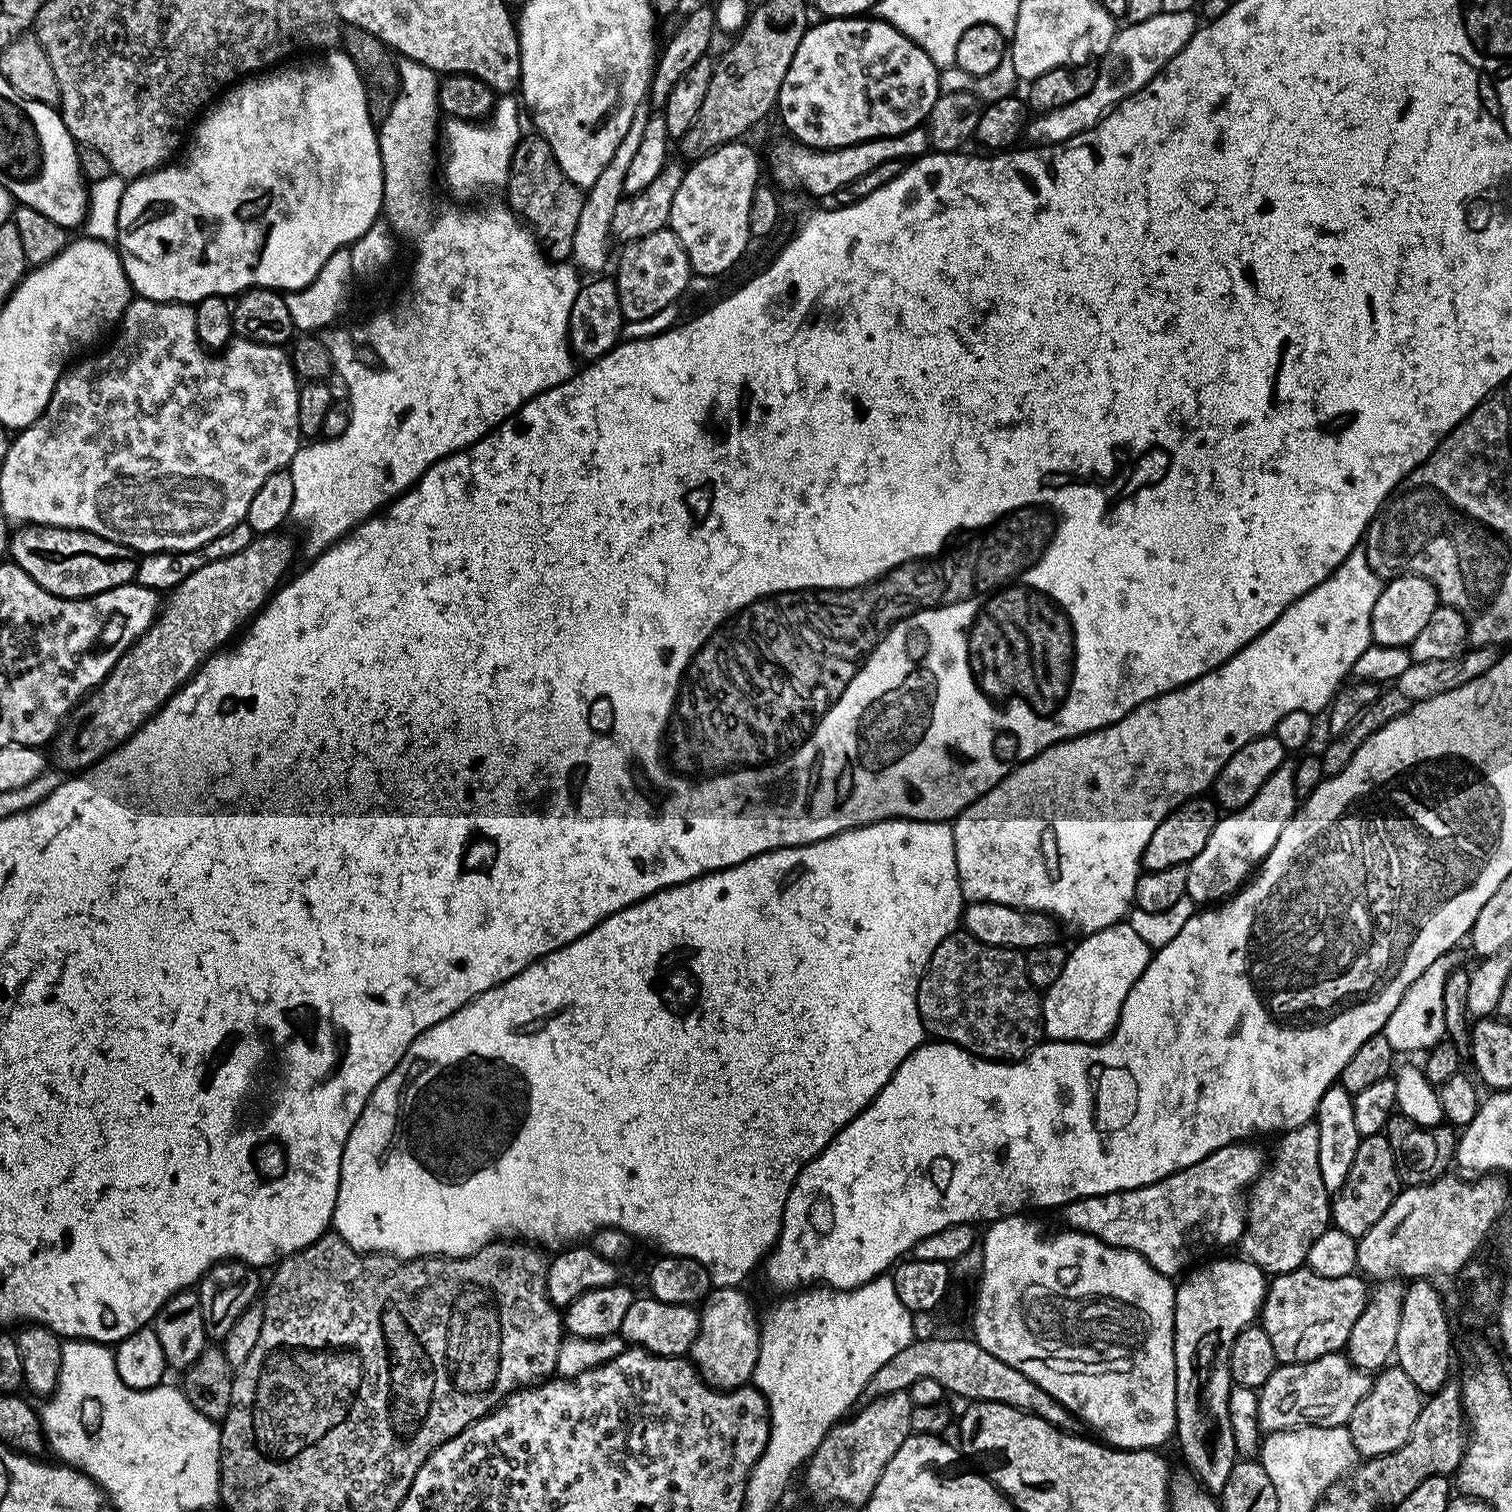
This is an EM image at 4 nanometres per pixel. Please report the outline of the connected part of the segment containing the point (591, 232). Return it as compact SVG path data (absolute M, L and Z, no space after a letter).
M647 103L640 104L634 114L634 122L630 122L630 130L626 130L622 142L618 142L618 150L614 150L610 162L606 162L602 174L598 174L598 182L594 182L584 192L582 214L578 214L578 226L574 230L574 242L572 243L572 255L570 257L571 263L581 273L603 273L600 271L608 264L608 240L613 239L614 210L617 209L618 202L624 199L626 195L624 191L626 173L630 167L630 161L634 159L634 153L638 150L638 145L642 143L642 134L646 130L649 115L649 105Z

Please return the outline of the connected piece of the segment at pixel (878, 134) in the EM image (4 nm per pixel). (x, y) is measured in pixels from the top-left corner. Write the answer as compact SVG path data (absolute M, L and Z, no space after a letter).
M824 18L819 21L821 24L813 23L808 29L808 33L798 42L798 50L794 50L794 62L790 62L790 70L786 70L786 78L782 82L780 99L778 101L778 116L780 120L789 128L791 135L807 148L823 148L831 150L833 148L845 148L851 144L861 144L863 140L877 140L883 136L897 136L911 128L919 128L925 123L934 106L934 102L940 96L940 72L936 63L906 34L902 34L894 26L890 26L886 21L879 18Z

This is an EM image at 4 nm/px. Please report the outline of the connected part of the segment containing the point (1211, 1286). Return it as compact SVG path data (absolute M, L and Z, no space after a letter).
M1238 1256L1236 1260L1216 1260L1207 1268L1192 1273L1181 1285L1178 1284L1175 1296L1175 1414L1176 1414L1176 1443L1184 1456L1187 1471L1191 1472L1209 1492L1219 1494L1226 1486L1226 1478L1230 1478L1230 1470L1236 1464L1238 1453L1234 1442L1233 1430L1230 1428L1229 1394L1233 1390L1231 1368L1229 1366L1229 1354L1232 1352L1233 1343L1238 1334L1249 1327L1261 1313L1266 1291L1266 1274L1261 1268L1249 1260Z

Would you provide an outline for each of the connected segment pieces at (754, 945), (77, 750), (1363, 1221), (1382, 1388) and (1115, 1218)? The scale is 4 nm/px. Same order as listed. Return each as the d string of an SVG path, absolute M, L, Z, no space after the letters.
M877 820L874 824L866 824L859 828L847 828L837 836L828 840L820 840L817 844L802 844L799 848L776 848L773 852L763 852L751 856L746 862L736 864L733 868L722 868L719 872L707 872L697 880L685 884L675 884L672 888L664 888L629 908L607 916L598 926L594 926L582 938L546 954L540 960L535 960L526 966L514 978L486 990L481 996L476 996L469 1004L464 1004L457 1012L450 1014L442 1022L430 1026L406 1050L406 1054L394 1066L394 1070L370 1094L362 1114L356 1119L354 1130L350 1130L350 1138L344 1143L344 1153L340 1163L340 1185L338 1198L334 1206L331 1227L335 1235L341 1236L350 1247L365 1254L383 1254L397 1260L419 1260L425 1256L441 1256L447 1254L463 1256L479 1250L481 1244L489 1243L490 1238L503 1234L508 1238L527 1238L537 1245L555 1244L555 1249L575 1245L583 1238L591 1237L600 1228L621 1228L623 1232L637 1241L649 1240L657 1244L661 1253L669 1256L685 1256L694 1258L710 1274L713 1288L738 1288L744 1279L752 1272L756 1263L767 1257L776 1247L780 1236L782 1218L786 1210L786 1198L792 1189L792 1183L798 1174L811 1160L830 1143L834 1137L848 1125L859 1112L871 1104L881 1090L890 1082L890 1078L902 1066L902 1062L915 1048L925 1043L926 1033L924 1023L918 1014L916 991L924 971L928 969L934 950L953 931L952 928L961 923L965 906L965 898L960 889L960 879L956 876L956 843L952 833L951 823L939 820Z
M280 534L265 535L263 540L264 545L260 548L260 557L257 560L254 553L247 552L244 548L222 557L221 560L205 559L200 567L194 569L189 576L185 576L171 589L167 597L169 600L166 600L159 609L151 628L120 657L108 677L72 709L66 723L54 737L54 743L51 745L52 756L50 752L51 763L53 760L58 767L65 768L65 773L76 774L91 764L98 763L118 745L126 743L147 720L152 719L160 711L172 693L180 691L181 687L192 679L194 673L209 656L221 646L227 645L229 643L227 640L232 635L233 637L237 635L236 627L240 623L243 625L264 607L266 601L285 579L284 571L292 560L292 548Z
M1387 1135L1363 1137L1358 1146L1358 1154L1354 1154L1350 1174L1346 1174L1346 1182L1331 1201L1331 1227L1342 1230L1342 1234L1350 1234L1357 1238L1365 1236L1370 1226L1374 1226L1374 1222L1378 1222L1378 1218L1382 1218L1382 1214L1390 1210L1390 1202L1394 1202L1394 1198L1401 1191L1398 1170L1394 1166L1394 1150L1390 1150Z
M1398 1366L1385 1367L1373 1379L1366 1398L1354 1406L1354 1414L1346 1425L1357 1453L1367 1458L1397 1452L1410 1438L1410 1430L1414 1430L1421 1403L1422 1393L1410 1382L1408 1375Z
M1233 1142L1225 1148L1214 1150L1214 1154L1202 1158L1202 1162L1141 1188L1075 1200L1063 1209L1064 1216L1068 1219L1067 1227L1098 1238L1103 1244L1137 1252L1142 1259L1150 1262L1150 1266L1154 1266L1154 1270L1158 1270L1163 1276L1176 1278L1187 1264L1206 1255L1208 1248L1215 1244L1235 1245L1244 1235L1246 1212L1242 1207L1240 1191L1243 1188L1244 1191L1251 1189L1256 1183L1256 1177L1266 1167L1266 1156L1250 1145L1248 1142Z

